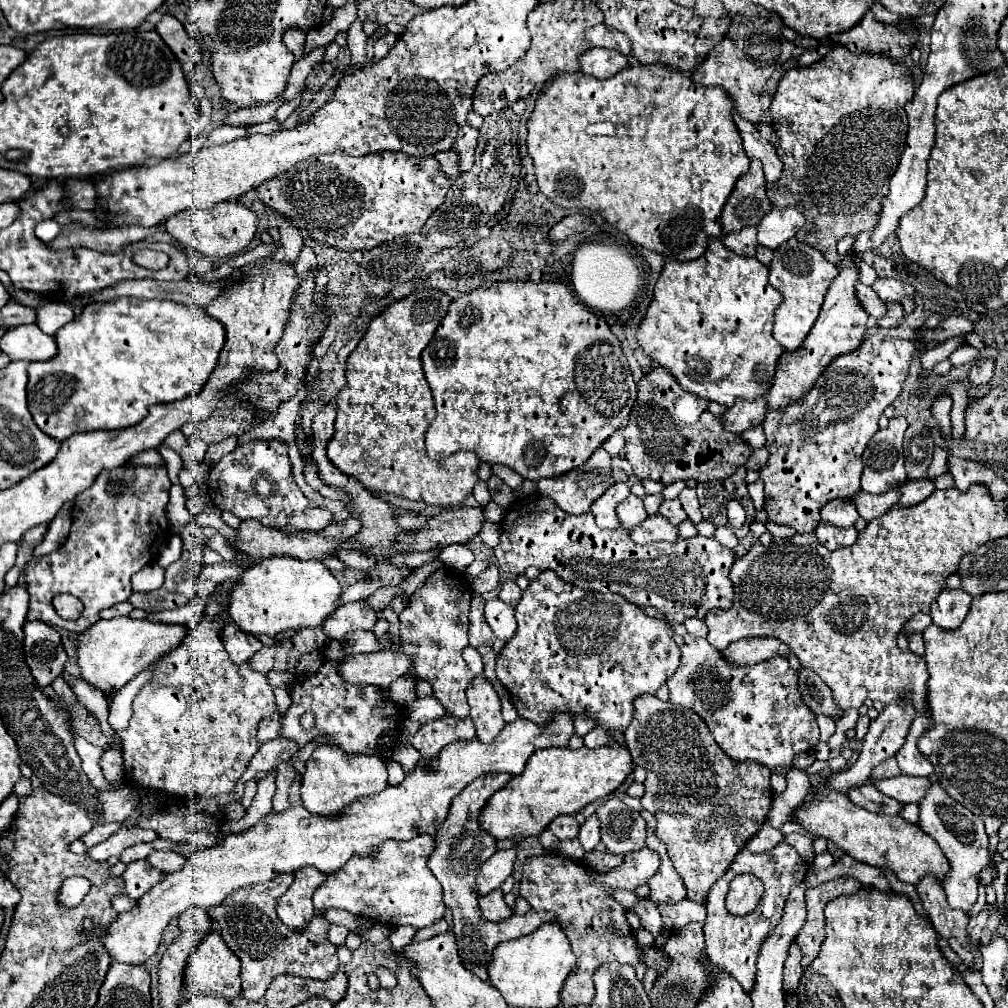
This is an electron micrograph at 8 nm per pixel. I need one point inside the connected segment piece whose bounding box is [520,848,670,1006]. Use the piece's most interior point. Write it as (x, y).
(581, 899)

